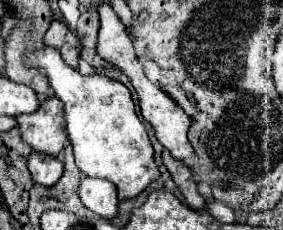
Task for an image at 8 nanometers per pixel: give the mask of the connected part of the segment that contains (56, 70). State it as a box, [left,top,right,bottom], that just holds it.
[24,48,160,200]

